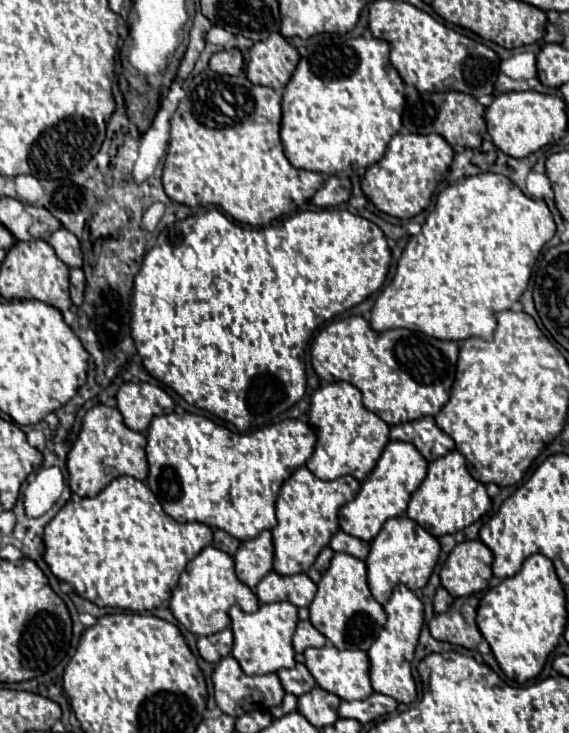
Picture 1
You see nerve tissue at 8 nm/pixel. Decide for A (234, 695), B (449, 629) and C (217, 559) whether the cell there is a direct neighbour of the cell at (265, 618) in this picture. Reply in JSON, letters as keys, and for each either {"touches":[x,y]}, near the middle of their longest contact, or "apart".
{"A":{"touches":[246,673]},"B":"apart","C":{"touches":[242,609]}}

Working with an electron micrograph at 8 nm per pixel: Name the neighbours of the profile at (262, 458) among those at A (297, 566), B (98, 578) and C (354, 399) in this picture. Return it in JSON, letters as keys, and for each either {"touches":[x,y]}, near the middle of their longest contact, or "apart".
{"A":{"touches":[278,494]},"B":{"touches":[168,513]},"C":{"touches":[316,439]}}

